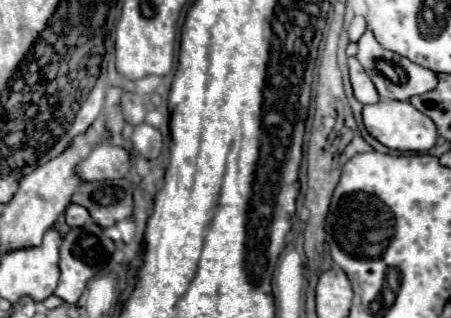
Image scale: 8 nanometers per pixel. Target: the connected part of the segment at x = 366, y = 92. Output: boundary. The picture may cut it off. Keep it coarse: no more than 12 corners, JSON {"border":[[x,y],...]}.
{"border":[[348,58],[356,100],[376,104],[378,90],[356,58]]}

